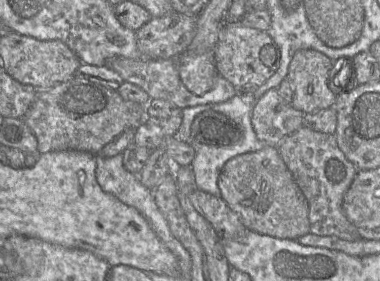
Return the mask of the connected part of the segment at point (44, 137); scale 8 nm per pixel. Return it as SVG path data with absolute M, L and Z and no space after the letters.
M74 76L51 88L38 90L35 101L22 118L37 139L38 153L75 150L99 154L101 149L145 119L145 106L125 100L117 90Z

